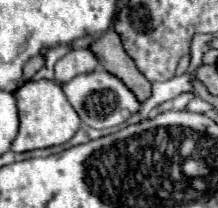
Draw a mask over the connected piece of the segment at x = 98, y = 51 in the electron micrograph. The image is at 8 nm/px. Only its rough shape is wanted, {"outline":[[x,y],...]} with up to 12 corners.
{"outline":[[114,28],[90,46],[102,66],[144,102],[152,84],[124,52]]}

